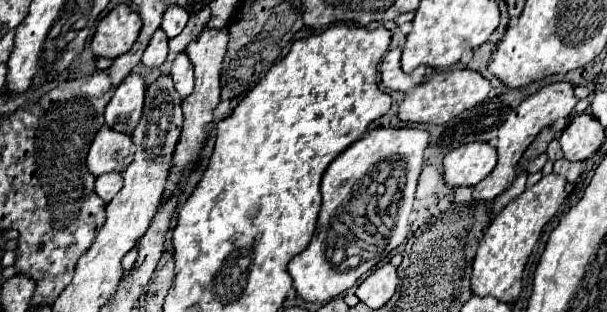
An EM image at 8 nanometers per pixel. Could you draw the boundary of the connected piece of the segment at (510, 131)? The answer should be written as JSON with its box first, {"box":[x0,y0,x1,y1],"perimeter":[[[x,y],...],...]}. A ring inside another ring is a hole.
{"box":[474,83,576,203],"perimeter":[[[552,83],[552,85],[546,85],[542,87],[536,95],[528,97],[526,101],[522,101],[510,115],[508,119],[504,121],[504,125],[500,127],[498,131],[498,165],[494,167],[494,171],[482,179],[476,187],[474,187],[474,199],[478,201],[484,201],[484,203],[490,203],[494,201],[498,195],[502,195],[516,179],[516,165],[522,157],[522,153],[528,149],[528,145],[536,139],[536,135],[552,125],[554,121],[558,121],[560,117],[568,117],[572,111],[574,111],[574,105],[576,105],[576,97],[574,97],[574,87],[570,83]]]}

